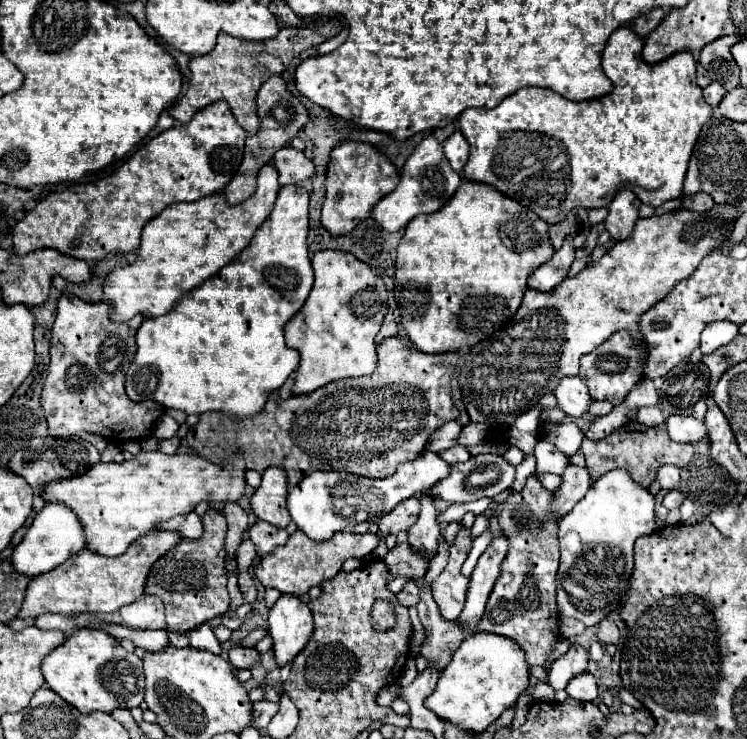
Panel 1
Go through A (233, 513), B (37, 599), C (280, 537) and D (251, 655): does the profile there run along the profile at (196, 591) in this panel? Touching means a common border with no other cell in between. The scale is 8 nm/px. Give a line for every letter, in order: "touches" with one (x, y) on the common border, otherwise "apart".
A: touches (226, 532)
B: touches (155, 561)
C: apart
D: apart

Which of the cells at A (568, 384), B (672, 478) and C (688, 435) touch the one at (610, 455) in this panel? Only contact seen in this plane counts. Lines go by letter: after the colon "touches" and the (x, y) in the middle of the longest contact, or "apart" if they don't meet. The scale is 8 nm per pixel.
A: apart
B: touches (664, 465)
C: touches (673, 439)

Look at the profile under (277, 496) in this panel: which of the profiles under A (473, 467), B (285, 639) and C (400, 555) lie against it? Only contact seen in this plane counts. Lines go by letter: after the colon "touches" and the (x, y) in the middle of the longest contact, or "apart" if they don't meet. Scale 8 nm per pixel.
A: apart
B: apart
C: apart

